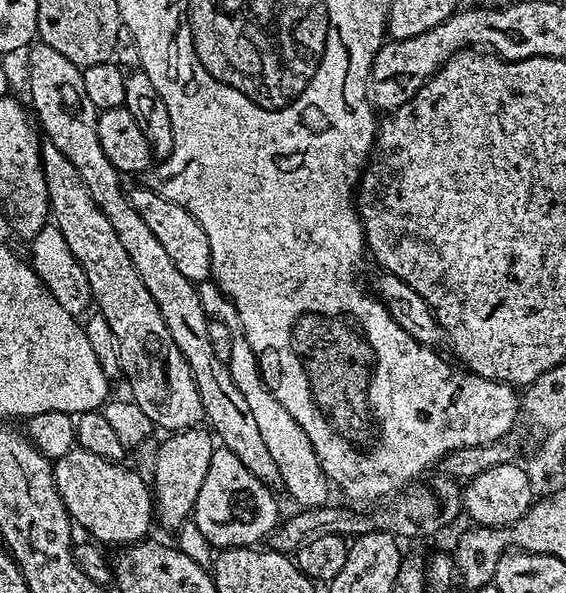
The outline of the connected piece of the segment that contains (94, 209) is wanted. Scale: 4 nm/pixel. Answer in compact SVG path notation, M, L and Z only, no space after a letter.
M42 144L41 162L52 224L62 232L71 254L82 265L96 312L101 313L103 319L111 323L111 331L115 331L121 372L124 380L129 380L129 389L133 392L131 400L143 409L158 430L176 431L200 426L205 412L191 367L187 367L183 351L175 347L175 339L171 339L167 323L163 323L163 315L159 315L151 291L143 287L143 279L139 279L135 263L127 259L127 251L119 243L111 223L107 223L107 215L103 215L99 203L91 199L91 191L87 191L79 171L75 171L71 159L67 159L59 147Z

